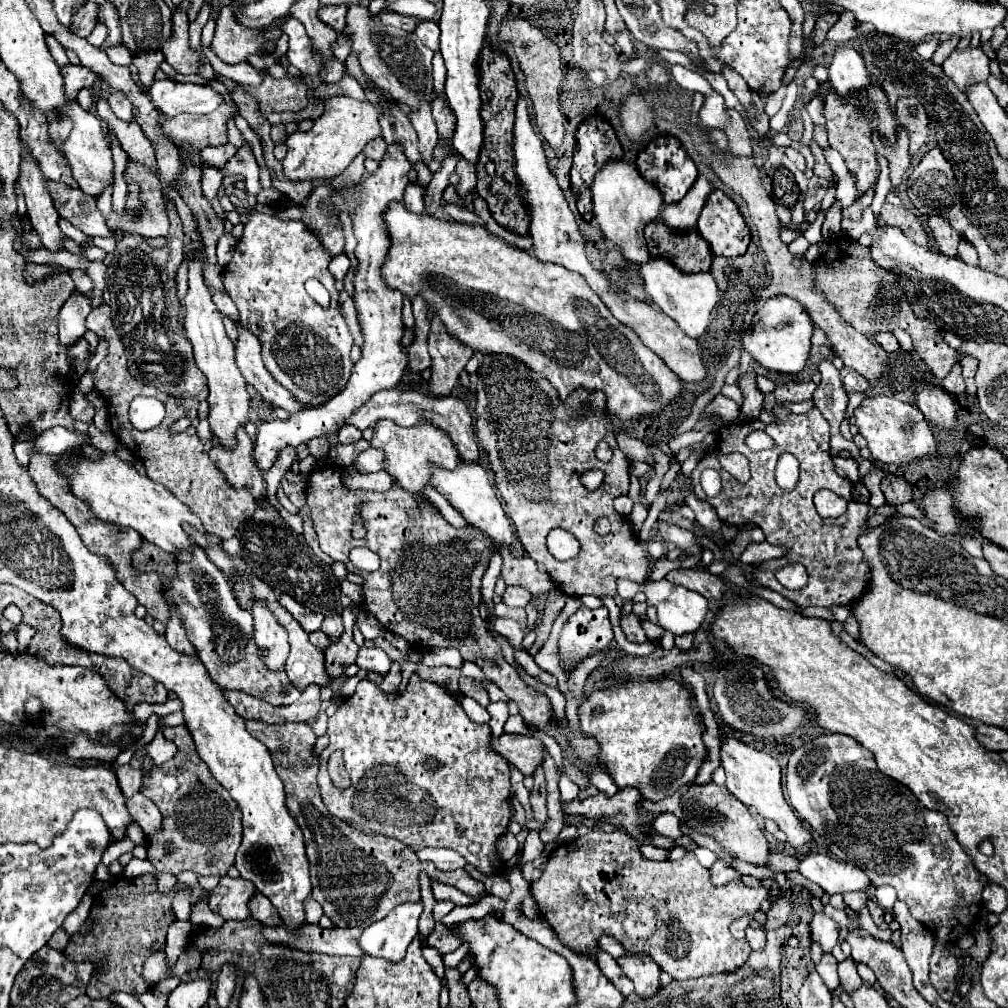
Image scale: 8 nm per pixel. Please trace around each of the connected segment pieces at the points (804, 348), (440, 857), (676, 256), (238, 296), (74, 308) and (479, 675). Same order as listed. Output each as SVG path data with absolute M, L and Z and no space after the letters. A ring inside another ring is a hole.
M775 295L755 313L753 327L743 337L743 343L745 343L745 349L751 353L753 361L757 361L759 365L771 371L799 373L803 371L809 359L813 329L815 325L801 303L797 303L789 295Z
M427 849L427 851L419 851L417 855L421 861L433 861L435 867L441 871L455 871L467 865L467 861L451 849Z
M655 219L645 225L645 241L651 255L671 259L685 273L709 271L711 267L713 251L695 227L677 231L667 227L661 219Z
M253 213L245 225L241 241L235 247L233 259L229 267L225 267L223 275L225 289L241 311L241 327L251 331L263 345L261 355L265 369L301 403L309 405L323 405L327 403L327 399L333 399L339 391L343 391L353 369L353 363L349 359L353 337L339 311L339 293L335 289L335 277L329 273L331 259L333 255L323 247L319 237L303 221L283 221L265 213ZM311 277L319 279L331 293L329 309L323 309L307 295L303 283Z
M83 293L83 299L67 299L67 303L61 307L59 311L59 343L63 347L71 347L73 343L77 343L87 327L85 327L85 319L89 315L89 311L93 309L89 303L91 293Z
M465 661L461 668L461 674L482 682L486 680L481 668L476 663L470 661Z

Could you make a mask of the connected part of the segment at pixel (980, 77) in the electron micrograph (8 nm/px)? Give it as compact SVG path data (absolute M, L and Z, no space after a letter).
M981 47L955 49L943 63L947 75L957 83L959 89L969 87L977 81L987 81L989 77L989 57Z

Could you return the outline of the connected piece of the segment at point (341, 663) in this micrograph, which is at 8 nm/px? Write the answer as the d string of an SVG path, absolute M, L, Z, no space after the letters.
M353 603L351 607L347 607L343 611L343 625L345 625L343 639L339 639L339 643L329 645L325 649L325 675L327 675L329 683L337 681L343 675L345 667L355 663L355 659L357 659L359 647L353 643L353 635L351 635L351 629L355 623L355 615L353 615L355 609L357 609L357 605Z

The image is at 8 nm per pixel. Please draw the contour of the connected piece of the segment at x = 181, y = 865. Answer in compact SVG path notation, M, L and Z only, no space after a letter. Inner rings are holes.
M185 723L177 727L163 727L165 739L177 745L177 753L169 763L151 765L143 769L143 757L131 759L131 767L143 771L141 793L151 799L163 815L161 831L147 839L147 859L155 865L157 873L193 871L197 875L227 875L235 863L235 853L241 843L241 811L225 787L211 775L195 751L191 733ZM171 843L173 853L165 853L163 845Z

